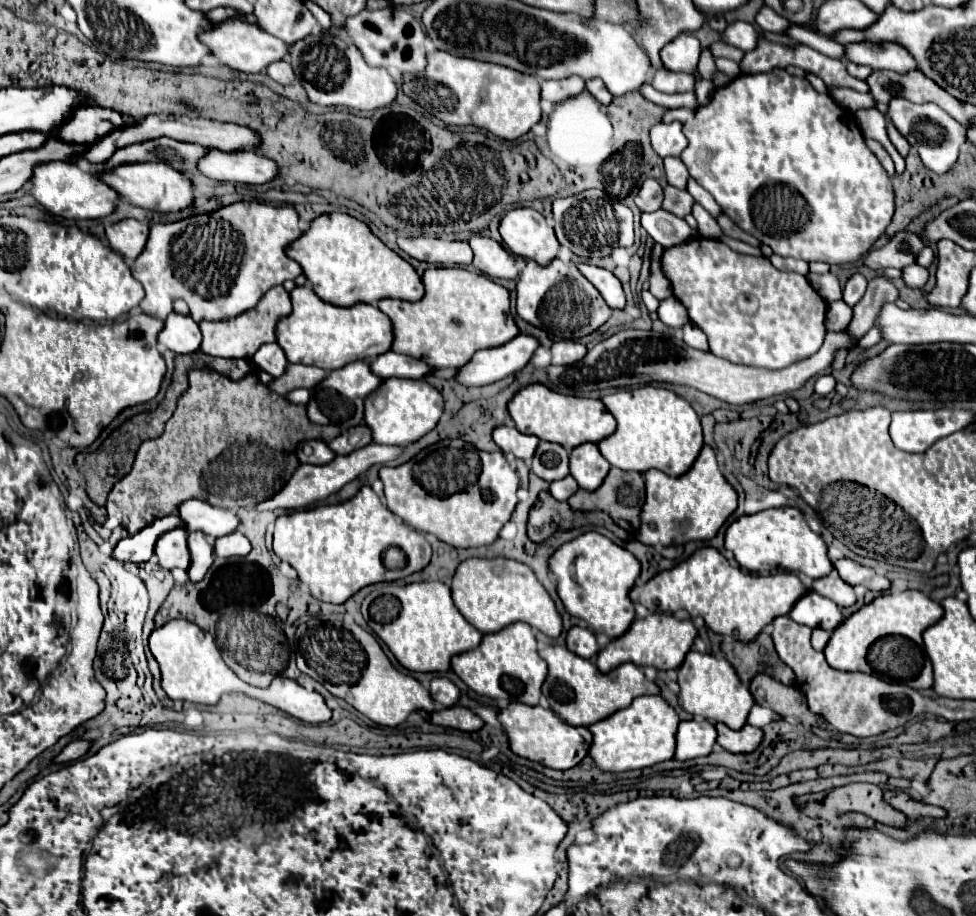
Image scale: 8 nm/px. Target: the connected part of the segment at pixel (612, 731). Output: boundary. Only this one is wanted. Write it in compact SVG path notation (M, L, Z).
M644 695L632 701L630 707L616 711L608 719L602 719L588 729L594 735L590 757L602 771L632 771L650 767L674 757L676 731L680 717L660 695Z

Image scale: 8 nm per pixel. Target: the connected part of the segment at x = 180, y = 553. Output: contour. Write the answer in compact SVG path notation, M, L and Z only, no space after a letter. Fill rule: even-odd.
M176 529L164 533L156 545L156 557L160 567L164 569L188 569L190 567L190 551L188 551L188 533L184 529Z

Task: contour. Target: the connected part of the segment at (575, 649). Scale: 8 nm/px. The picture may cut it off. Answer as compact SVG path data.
M572 627L568 631L566 645L572 653L576 653L578 657L584 657L584 659L590 659L600 651L600 647L596 643L596 635L590 629L582 629L582 627Z

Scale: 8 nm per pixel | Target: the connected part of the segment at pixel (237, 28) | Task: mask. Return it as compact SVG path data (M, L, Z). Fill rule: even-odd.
M238 17L224 19L222 23L212 23L212 27L198 35L198 39L210 49L210 53L224 65L244 71L244 73L260 73L272 61L280 61L286 57L286 43L278 41L278 37L270 37L270 33L258 29L258 25L242 21Z

